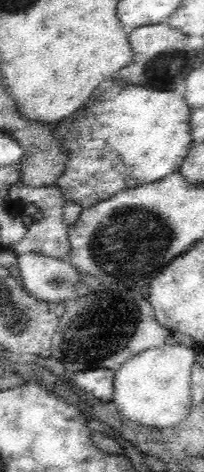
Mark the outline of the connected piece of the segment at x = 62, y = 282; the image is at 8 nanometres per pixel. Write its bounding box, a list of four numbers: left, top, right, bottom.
[17,252,80,303]

